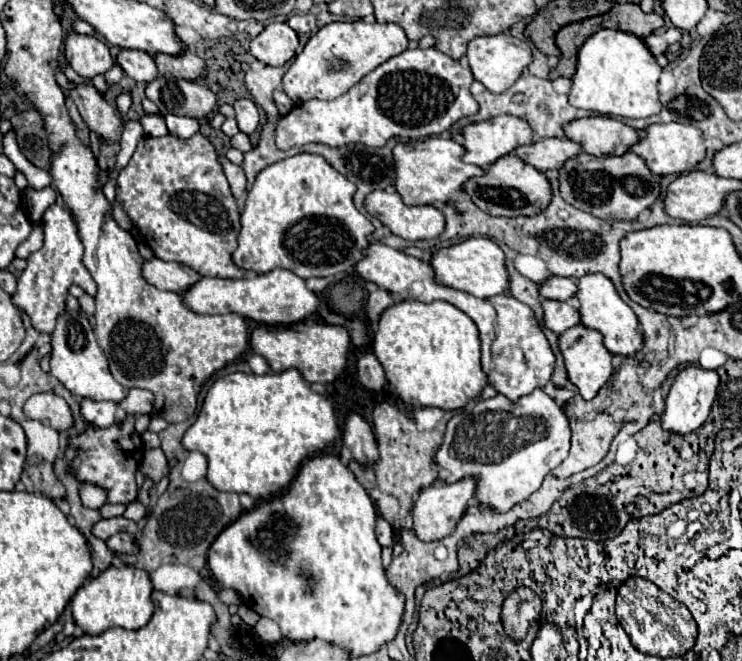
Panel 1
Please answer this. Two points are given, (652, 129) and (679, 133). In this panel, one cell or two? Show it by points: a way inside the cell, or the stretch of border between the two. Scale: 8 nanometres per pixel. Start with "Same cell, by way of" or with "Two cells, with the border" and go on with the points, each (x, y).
Same cell, by way of (666, 132)

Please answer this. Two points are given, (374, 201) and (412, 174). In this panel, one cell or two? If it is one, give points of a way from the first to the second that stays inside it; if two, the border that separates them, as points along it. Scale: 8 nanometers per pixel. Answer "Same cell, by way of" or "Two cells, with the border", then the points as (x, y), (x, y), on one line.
Two cells, with the border (393, 188), (394, 191), (397, 191), (401, 195), (402, 201), (405, 204), (408, 204), (409, 206), (415, 207), (433, 205), (441, 207)

